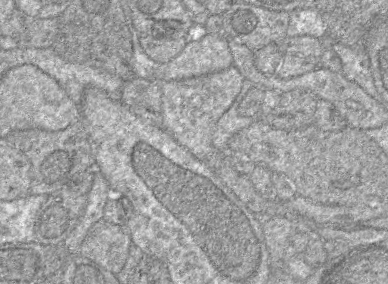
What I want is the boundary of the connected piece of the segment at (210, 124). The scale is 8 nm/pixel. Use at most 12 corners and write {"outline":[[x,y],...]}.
{"outline":[[231,66],[161,81],[164,130],[211,169],[221,116],[244,80]]}

